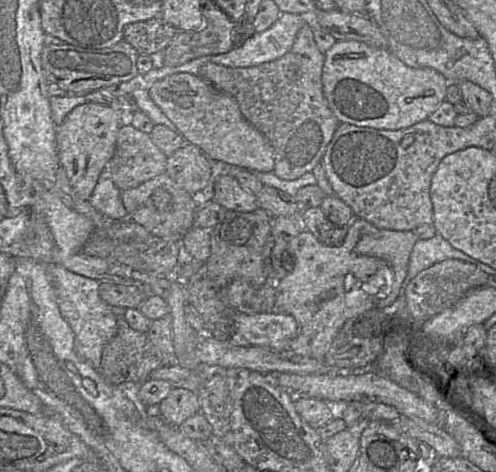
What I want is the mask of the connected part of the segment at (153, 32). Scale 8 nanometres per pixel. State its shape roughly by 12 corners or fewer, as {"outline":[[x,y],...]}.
{"outline":[[160,16],[127,24],[138,54],[163,51],[177,31]]}

